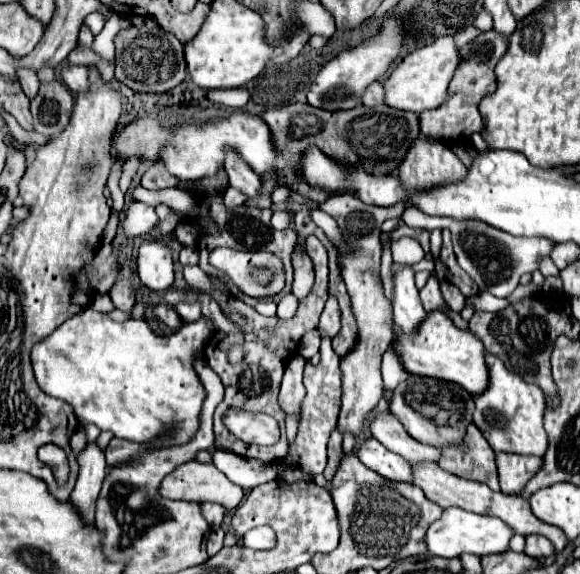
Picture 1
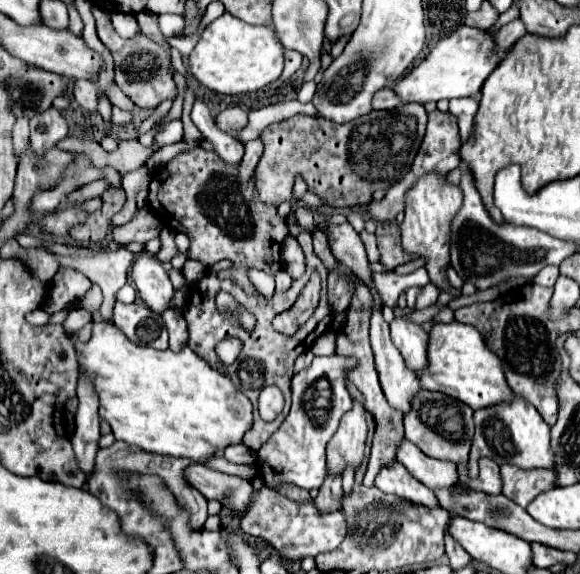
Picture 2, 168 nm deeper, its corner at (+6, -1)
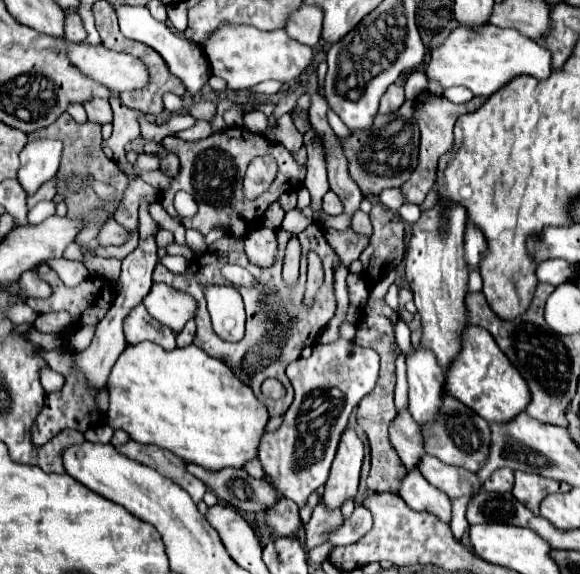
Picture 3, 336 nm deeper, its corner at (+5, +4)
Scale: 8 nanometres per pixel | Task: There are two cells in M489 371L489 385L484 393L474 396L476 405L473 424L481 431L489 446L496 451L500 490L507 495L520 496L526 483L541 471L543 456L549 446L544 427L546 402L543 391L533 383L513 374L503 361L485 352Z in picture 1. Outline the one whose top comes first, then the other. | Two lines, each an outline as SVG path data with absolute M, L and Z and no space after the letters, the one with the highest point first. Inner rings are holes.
M485 352L485 358L489 371L489 385L484 393L474 396L476 408L473 424L481 431L493 451L543 458L549 446L549 438L544 427L547 406L543 391L537 385L525 382L509 371L496 355Z
M496 452L496 464L501 492L520 496L525 484L541 471L543 458Z

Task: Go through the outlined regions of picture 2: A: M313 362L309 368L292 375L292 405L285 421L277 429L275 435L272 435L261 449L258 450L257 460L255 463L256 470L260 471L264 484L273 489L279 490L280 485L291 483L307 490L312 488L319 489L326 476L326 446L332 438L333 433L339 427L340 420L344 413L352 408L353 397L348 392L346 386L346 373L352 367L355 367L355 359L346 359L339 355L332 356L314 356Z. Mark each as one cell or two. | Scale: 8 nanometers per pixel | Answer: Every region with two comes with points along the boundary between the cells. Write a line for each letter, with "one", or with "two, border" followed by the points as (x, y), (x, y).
A: one

